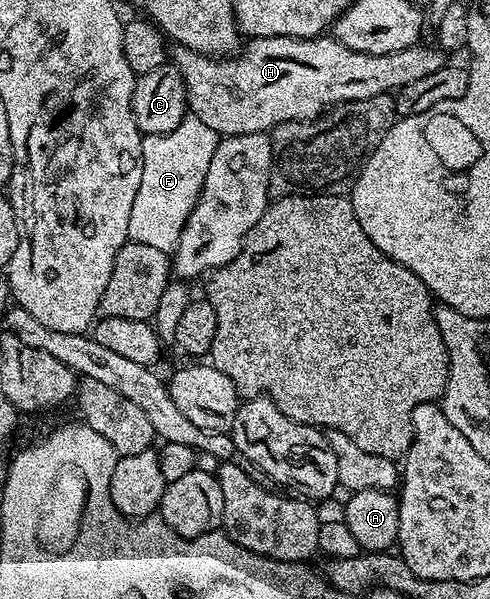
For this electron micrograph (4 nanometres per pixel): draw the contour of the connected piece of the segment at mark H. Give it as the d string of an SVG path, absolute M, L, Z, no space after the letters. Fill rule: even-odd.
M321 34L311 40L295 40L289 36L257 36L249 39L234 58L217 58L212 54L195 52L179 46L171 49L171 63L184 79L188 99L188 112L196 116L210 130L221 137L255 132L271 133L272 129L288 120L314 120L325 110L345 104L348 100L374 98L383 92L392 94L418 78L427 78L434 70L445 67L445 53L439 47L427 48L424 42L414 44L406 50L394 50L390 54L362 54L350 50L331 35Z

